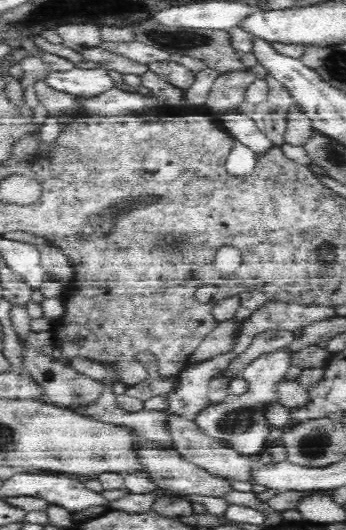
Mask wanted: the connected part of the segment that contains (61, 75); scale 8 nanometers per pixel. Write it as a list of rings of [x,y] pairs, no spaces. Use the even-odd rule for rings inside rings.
[[[74,67],[68,72],[49,72],[46,83],[56,89],[81,97],[96,97],[118,88],[114,77],[101,68],[81,69]]]

